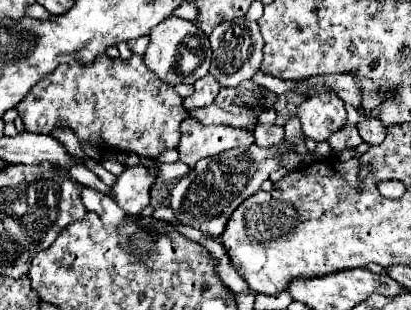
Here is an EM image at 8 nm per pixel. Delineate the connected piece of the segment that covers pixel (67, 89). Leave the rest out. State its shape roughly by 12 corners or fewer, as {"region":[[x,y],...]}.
{"region":[[61,64],[17,110],[98,149],[159,156],[189,118],[145,66]]}

